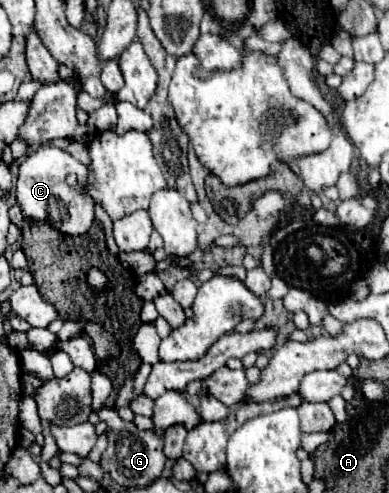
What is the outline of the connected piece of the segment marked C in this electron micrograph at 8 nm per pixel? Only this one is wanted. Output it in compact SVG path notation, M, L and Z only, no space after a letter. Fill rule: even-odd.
M50 144L38 146L20 164L16 182L16 202L20 204L22 214L26 218L32 218L36 222L46 222L64 234L80 236L88 232L88 228L94 222L94 206L88 194L82 194L66 184L68 172L76 172L80 178L84 178L86 176L84 172L88 170L84 164L80 164L76 158L72 158L68 152L60 148L54 148Z

